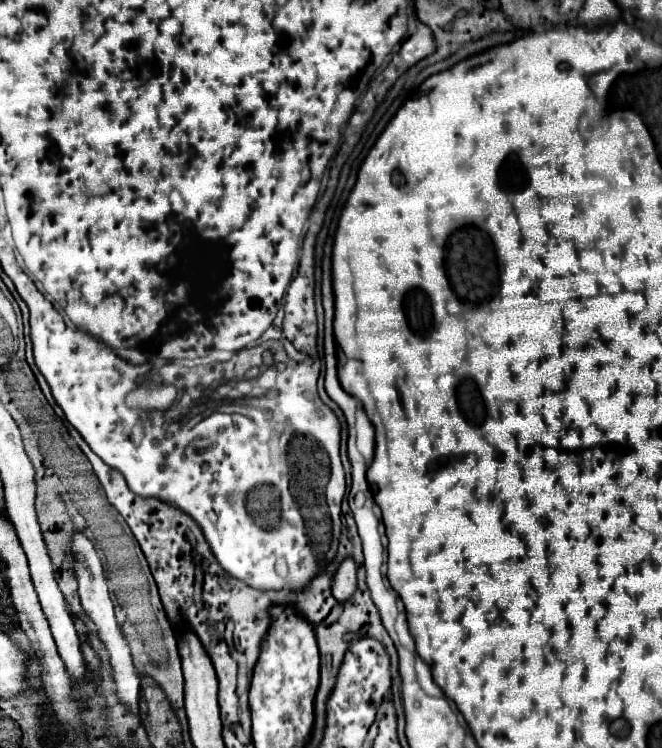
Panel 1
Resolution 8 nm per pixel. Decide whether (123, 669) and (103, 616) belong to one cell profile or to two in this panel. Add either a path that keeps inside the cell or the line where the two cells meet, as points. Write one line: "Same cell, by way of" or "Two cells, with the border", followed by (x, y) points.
Same cell, by way of (116, 643)

